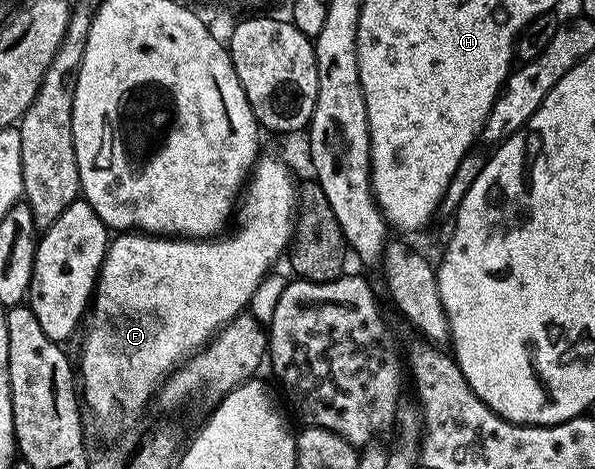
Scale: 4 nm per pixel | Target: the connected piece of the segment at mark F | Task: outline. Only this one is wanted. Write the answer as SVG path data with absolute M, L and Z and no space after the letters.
M260 157L255 165L251 167L251 173L241 191L241 201L237 206L237 218L243 226L235 230L228 238L224 236L210 236L208 238L182 238L180 236L156 236L148 232L123 232L110 239L107 247L107 255L103 261L103 266L99 269L99 280L93 295L93 305L89 310L89 320L91 327L87 330L87 335L83 338L83 351L77 358L77 382L81 387L81 402L86 413L91 414L99 422L119 422L122 418L131 418L134 414L139 414L147 406L150 398L156 397L160 386L168 376L179 369L192 354L198 353L206 347L207 343L223 329L228 326L237 315L244 313L250 305L253 292L257 292L257 284L272 269L271 266L279 257L288 253L291 244L291 235L295 232L295 211L297 209L297 182L291 179L291 170L279 158Z

